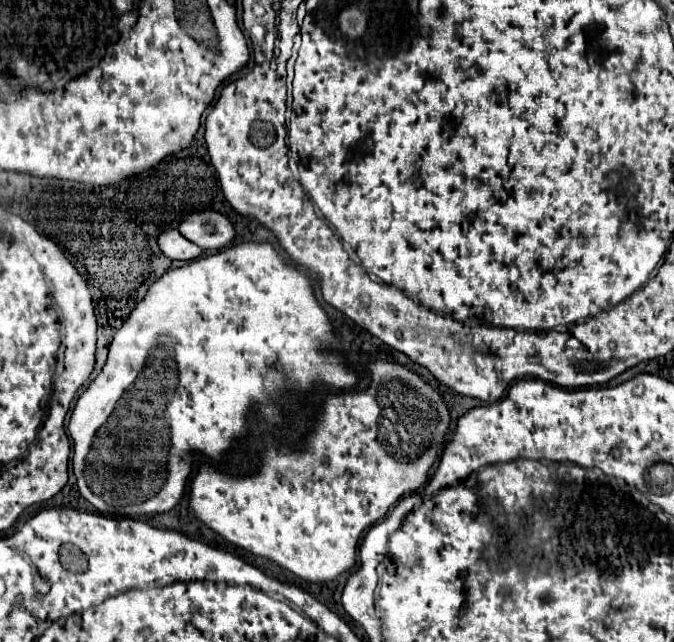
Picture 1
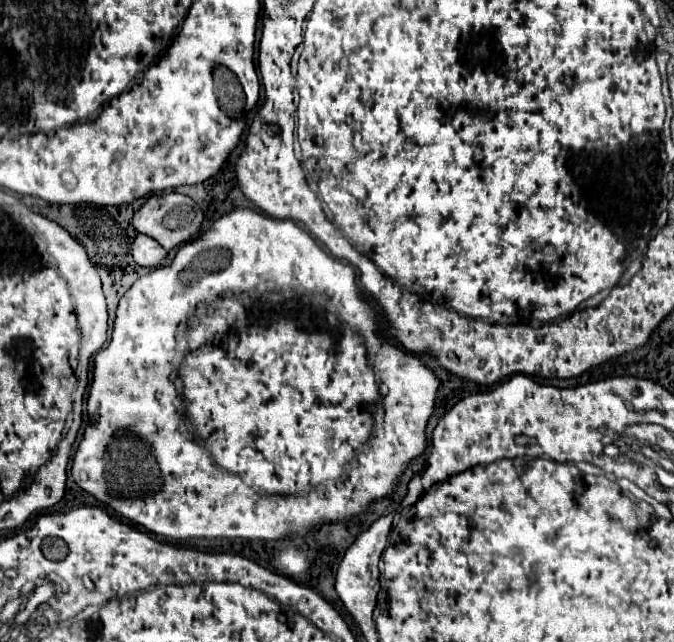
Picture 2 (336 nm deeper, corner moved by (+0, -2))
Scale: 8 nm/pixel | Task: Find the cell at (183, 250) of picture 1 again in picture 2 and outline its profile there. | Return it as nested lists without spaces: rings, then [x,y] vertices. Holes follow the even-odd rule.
[[[137,235],[131,253],[135,263],[143,267],[159,267],[167,259],[167,251],[149,235]]]

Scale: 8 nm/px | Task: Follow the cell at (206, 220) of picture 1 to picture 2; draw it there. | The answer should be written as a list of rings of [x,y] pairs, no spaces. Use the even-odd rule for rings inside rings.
[[[164,190],[151,195],[145,205],[135,213],[133,217],[133,227],[137,229],[137,233],[145,233],[149,237],[153,237],[155,241],[159,241],[167,251],[181,247],[183,243],[195,239],[201,233],[201,223],[205,219],[203,209],[187,195],[179,195],[173,190]]]

